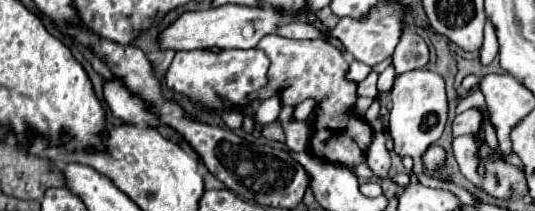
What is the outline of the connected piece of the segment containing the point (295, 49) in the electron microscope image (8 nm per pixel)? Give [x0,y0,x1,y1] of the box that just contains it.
[253,34,371,168]

